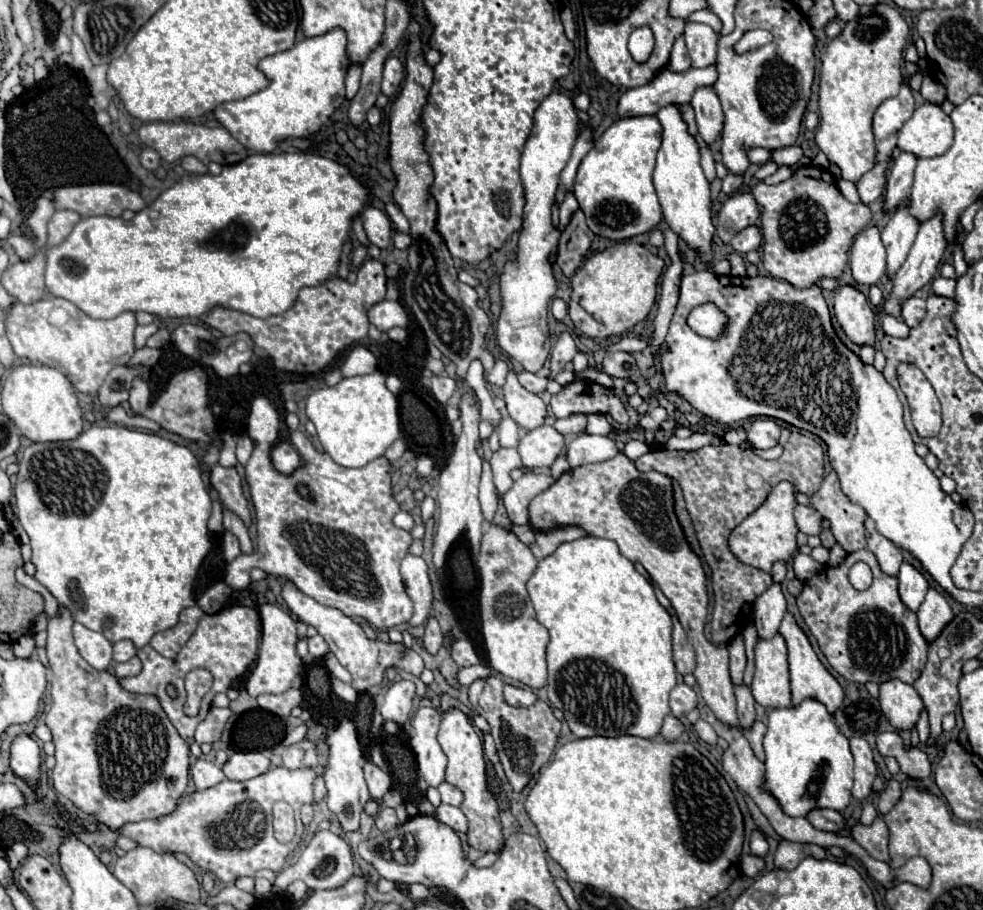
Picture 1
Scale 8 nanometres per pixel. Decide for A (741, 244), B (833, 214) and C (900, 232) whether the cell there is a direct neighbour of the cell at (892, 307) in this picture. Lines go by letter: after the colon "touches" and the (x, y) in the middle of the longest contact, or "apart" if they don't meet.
A: apart
B: apart
C: touches (908, 252)

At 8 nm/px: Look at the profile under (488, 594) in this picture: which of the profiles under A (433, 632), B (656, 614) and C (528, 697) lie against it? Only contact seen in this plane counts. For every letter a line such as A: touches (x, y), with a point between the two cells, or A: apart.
A: apart
B: touches (540, 623)
C: touches (524, 686)

